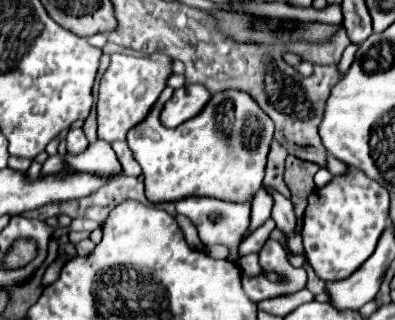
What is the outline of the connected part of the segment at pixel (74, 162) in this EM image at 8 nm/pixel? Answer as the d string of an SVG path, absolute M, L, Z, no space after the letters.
M97 140L81 154L67 152L65 156L59 156L59 154L49 156L47 162L43 164L41 174L61 172L63 168L81 170L81 172L97 172L97 174L105 174L105 176L113 176L113 174L121 172L121 164L119 164L111 144L107 144L105 140Z

